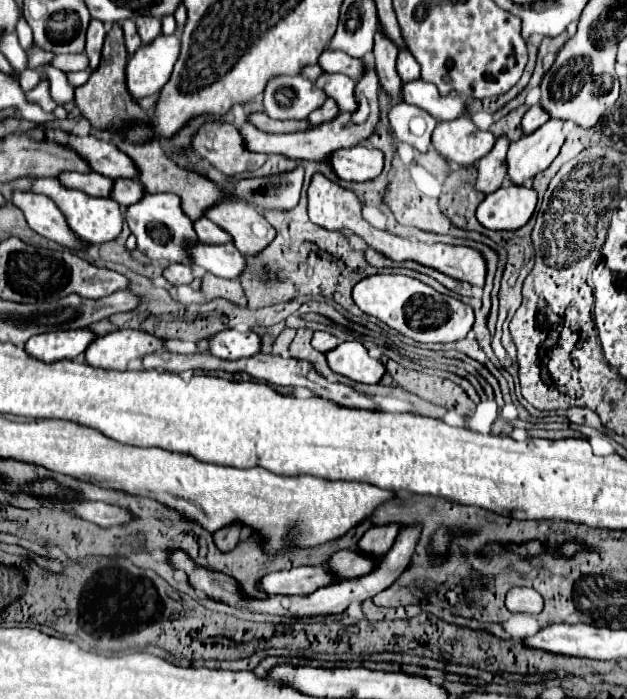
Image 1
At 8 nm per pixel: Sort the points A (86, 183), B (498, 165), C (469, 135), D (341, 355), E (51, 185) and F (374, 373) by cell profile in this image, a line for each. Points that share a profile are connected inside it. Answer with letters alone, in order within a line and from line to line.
A
B
C
D F
E

